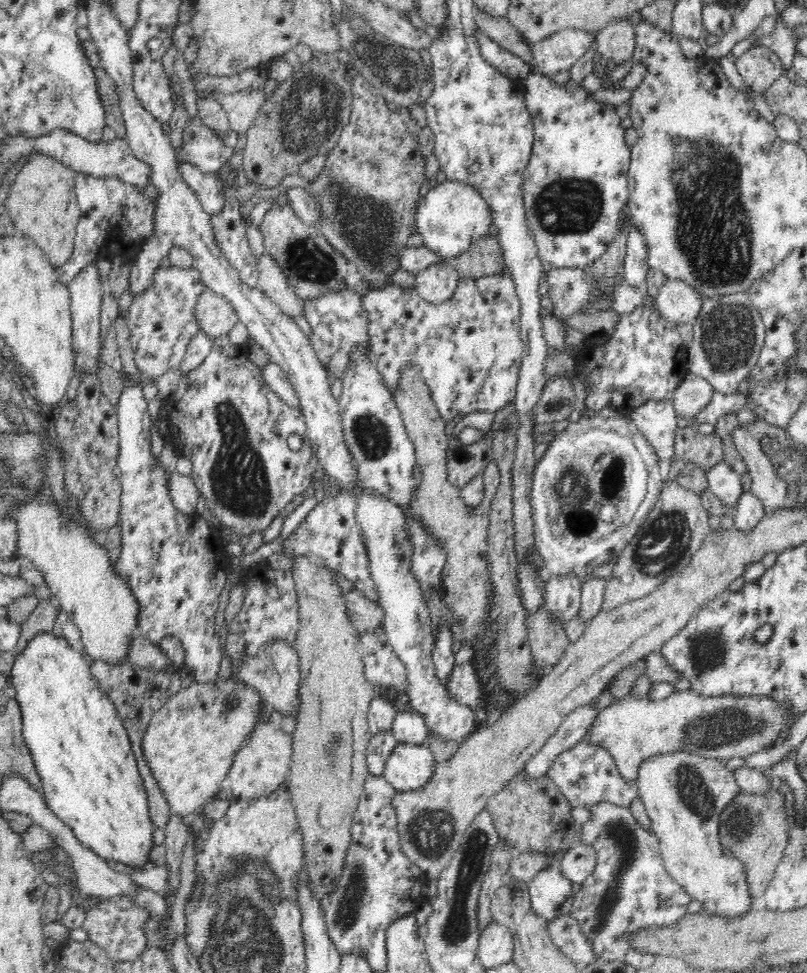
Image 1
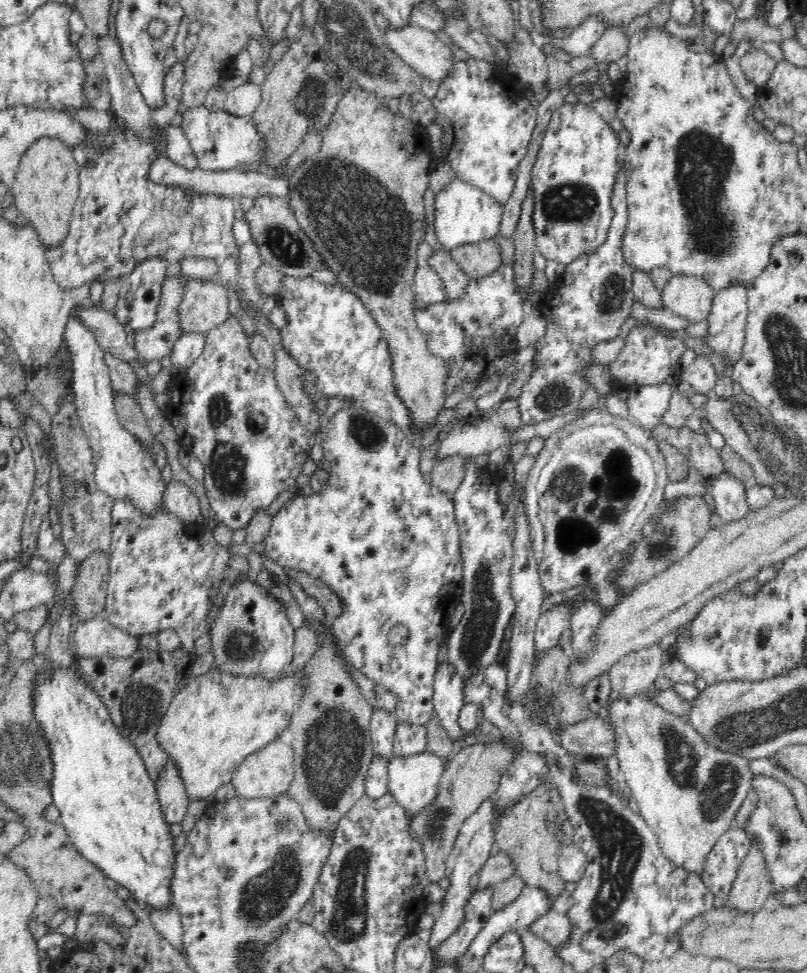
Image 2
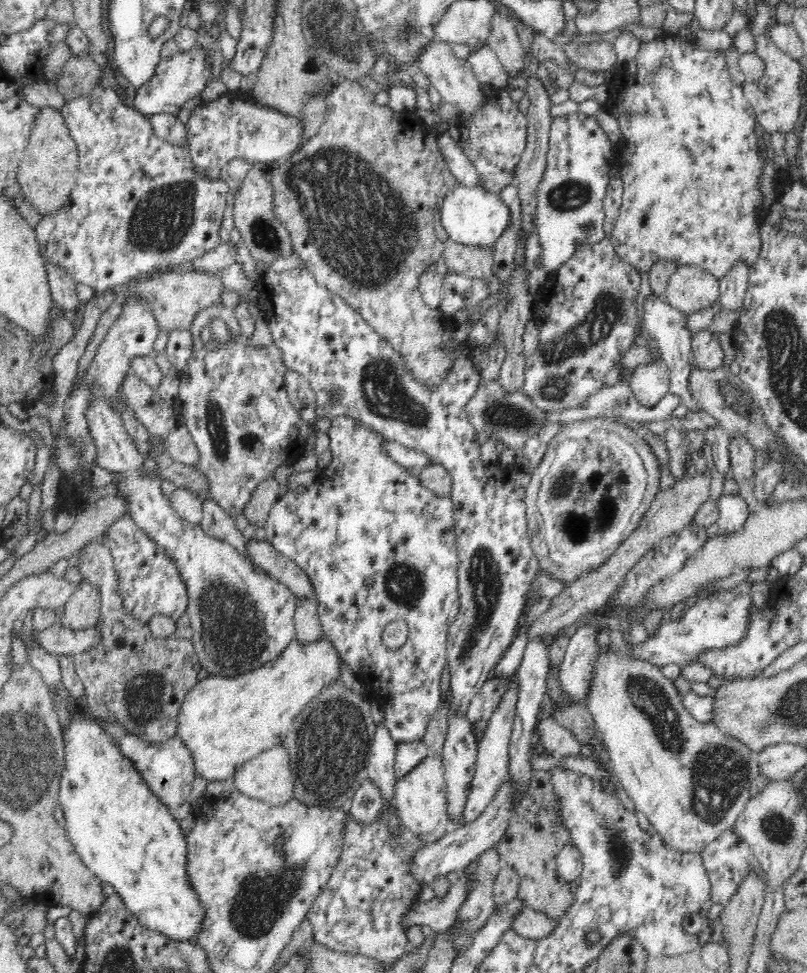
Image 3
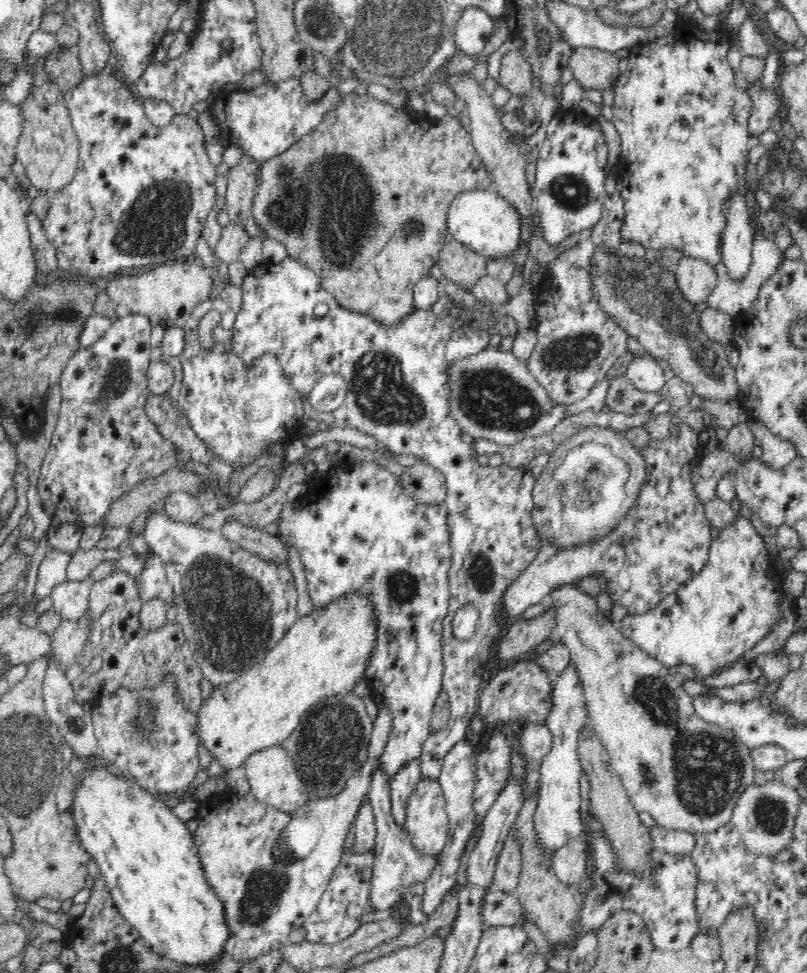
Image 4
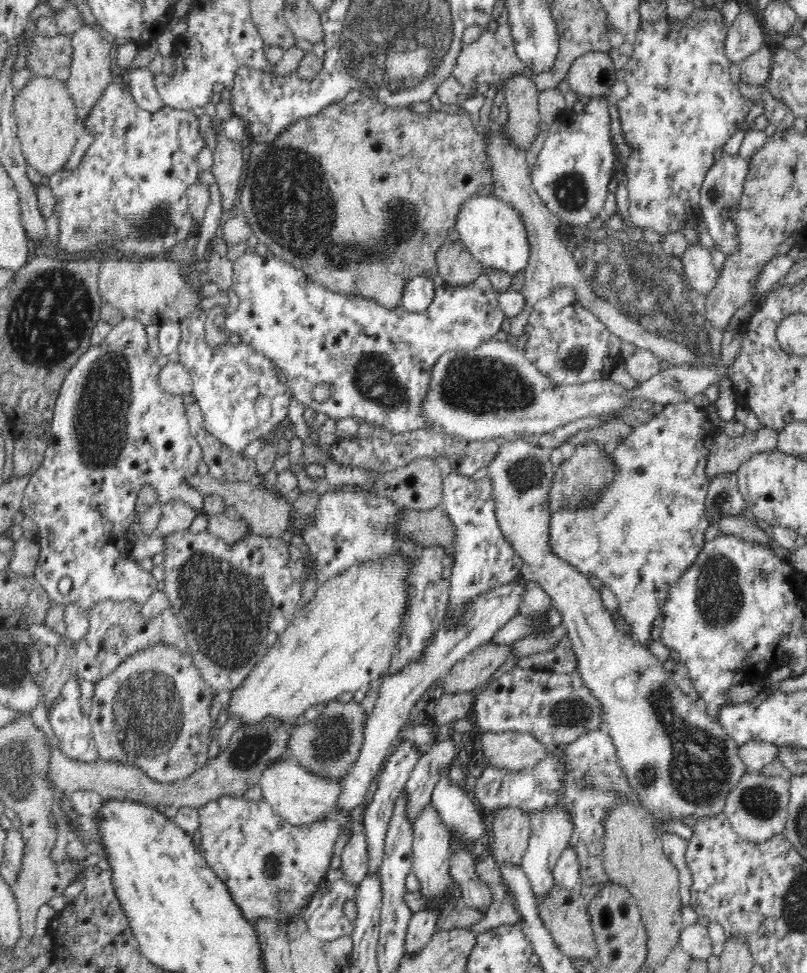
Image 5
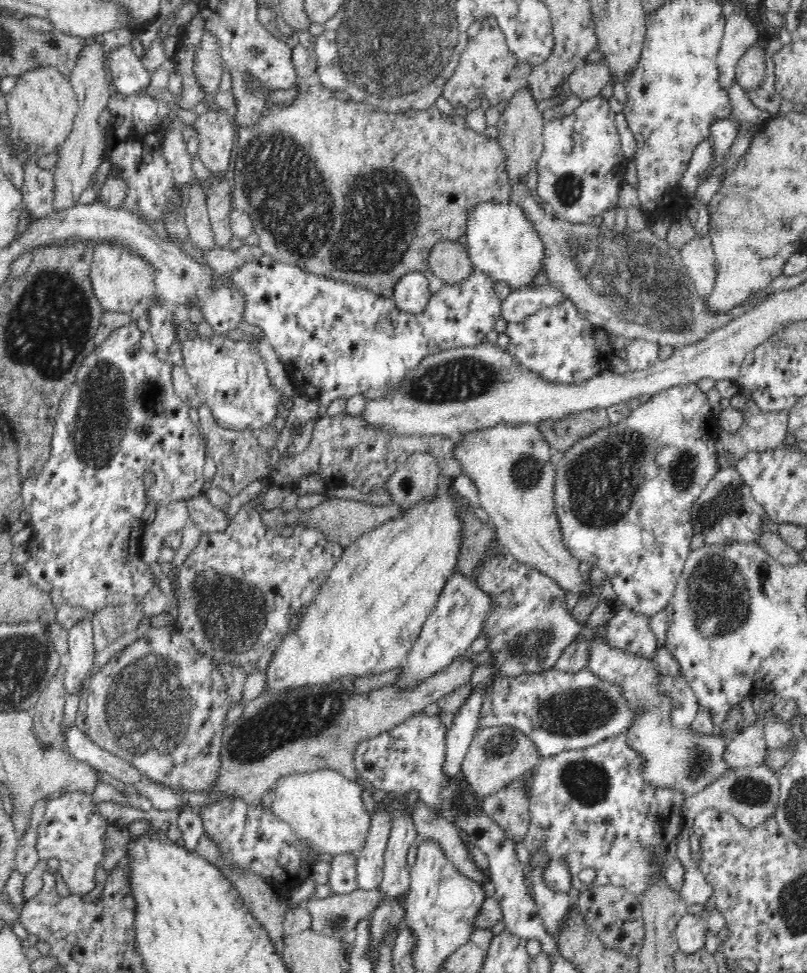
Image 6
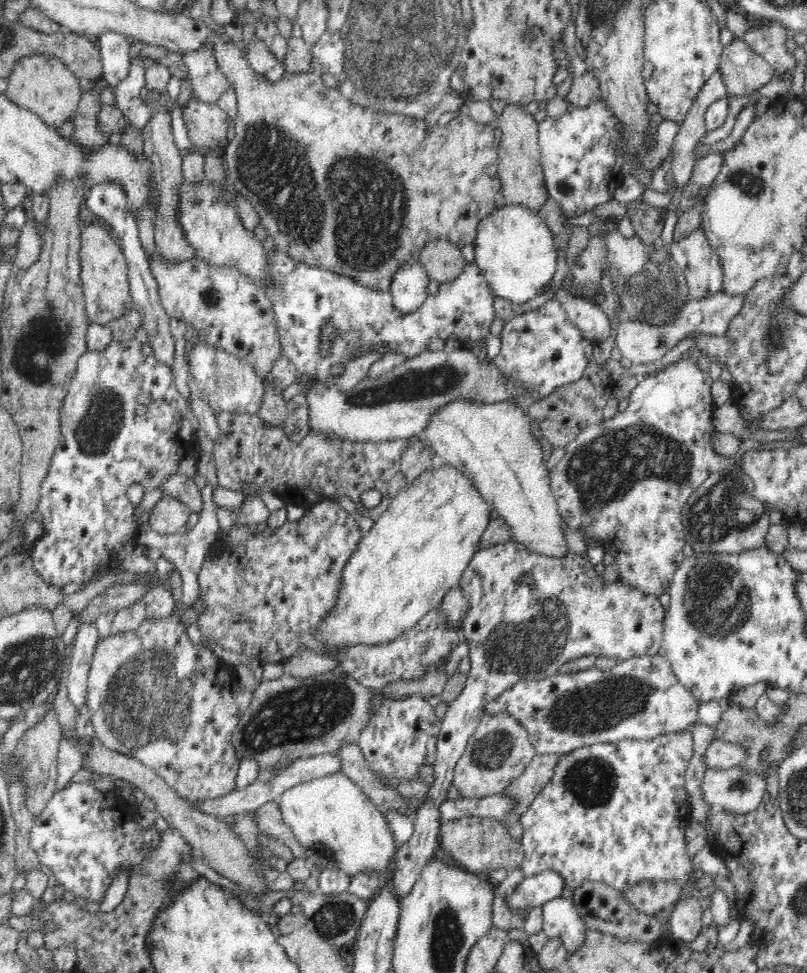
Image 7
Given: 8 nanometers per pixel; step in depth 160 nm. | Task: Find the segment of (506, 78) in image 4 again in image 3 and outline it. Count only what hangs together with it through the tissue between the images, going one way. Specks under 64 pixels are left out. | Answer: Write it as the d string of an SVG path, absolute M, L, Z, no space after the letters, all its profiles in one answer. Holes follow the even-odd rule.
M494 11L490 21L491 31L487 38L488 47L498 55L509 78L516 78L525 70L523 62L526 53L516 31L517 24L517 20Z

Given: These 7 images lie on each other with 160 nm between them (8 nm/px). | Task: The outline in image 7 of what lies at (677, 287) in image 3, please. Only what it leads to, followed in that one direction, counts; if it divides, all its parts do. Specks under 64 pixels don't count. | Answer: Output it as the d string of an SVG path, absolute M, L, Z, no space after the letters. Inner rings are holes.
M702 228L673 242L669 252L684 274L690 298L704 299L722 293L722 265Z

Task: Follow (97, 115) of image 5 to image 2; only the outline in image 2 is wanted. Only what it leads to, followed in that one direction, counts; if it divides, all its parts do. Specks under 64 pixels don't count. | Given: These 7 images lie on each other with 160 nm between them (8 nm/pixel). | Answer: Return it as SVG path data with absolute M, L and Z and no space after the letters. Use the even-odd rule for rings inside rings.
M113 117L113 119L114 124L110 131L104 134L99 133L98 135L94 135L86 130L86 140L84 140L80 146L74 146L74 148L71 149L79 170L79 196L76 204L73 206L66 238L62 240L62 244L58 244L58 246L48 246L44 250L44 255L46 255L46 259L48 259L49 262L49 268L53 273L56 283L61 287L61 289L67 292L71 289L81 287L84 284L91 284L94 281L103 284L109 282L109 280L112 282L112 279L116 278L123 279L126 275L130 274L136 266L140 266L142 261L145 261L150 257L164 257L166 262L179 262L179 260L184 257L203 257L204 259L216 259L220 262L224 257L232 256L232 258L235 258L235 261L238 263L240 247L238 247L238 243L236 243L236 239L234 239L232 224L234 224L234 221L240 216L240 212L237 209L237 204L234 202L234 199L222 195L196 195L196 193L190 195L190 193L182 191L181 187L156 184L155 182L148 180L147 172L151 162L156 157L164 156L162 147L158 147L156 144L150 144L147 140L143 140L143 138L138 138L132 130L125 128L125 126L123 126L121 122L117 121L115 117Z

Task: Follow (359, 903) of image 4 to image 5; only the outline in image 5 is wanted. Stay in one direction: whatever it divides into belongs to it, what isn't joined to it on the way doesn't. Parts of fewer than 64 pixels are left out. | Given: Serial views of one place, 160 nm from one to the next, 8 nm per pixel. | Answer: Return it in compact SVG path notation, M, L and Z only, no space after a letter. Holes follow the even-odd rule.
M340 867L330 869L304 912L308 932L326 942L351 935L354 925L344 913L344 904L354 899L358 888L344 879Z

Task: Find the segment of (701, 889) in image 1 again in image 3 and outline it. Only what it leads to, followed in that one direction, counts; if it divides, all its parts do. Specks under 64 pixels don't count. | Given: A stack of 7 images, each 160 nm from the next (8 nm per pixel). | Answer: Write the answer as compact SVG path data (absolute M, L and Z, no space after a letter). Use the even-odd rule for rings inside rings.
M600 647L600 654L598 654L596 664L594 664L594 670L592 670L592 677L589 683L591 684L591 691L588 692L586 700L588 711L590 711L590 715L592 715L592 719L595 722L595 728L600 733L608 752L611 770L619 779L619 784L624 788L628 797L634 801L636 810L641 811L648 818L650 825L652 825L654 831L658 833L668 848L674 848L684 853L700 853L705 846L719 838L726 830L733 829L736 820L740 817L744 808L746 808L746 804L751 800L751 787L760 774L756 754L736 738L724 735L712 722L698 722L685 709L681 701L683 696L678 693L673 685L673 681L664 677L664 674L656 664L633 655L630 658L626 655L618 656L616 654L613 650L610 652L603 651Z

